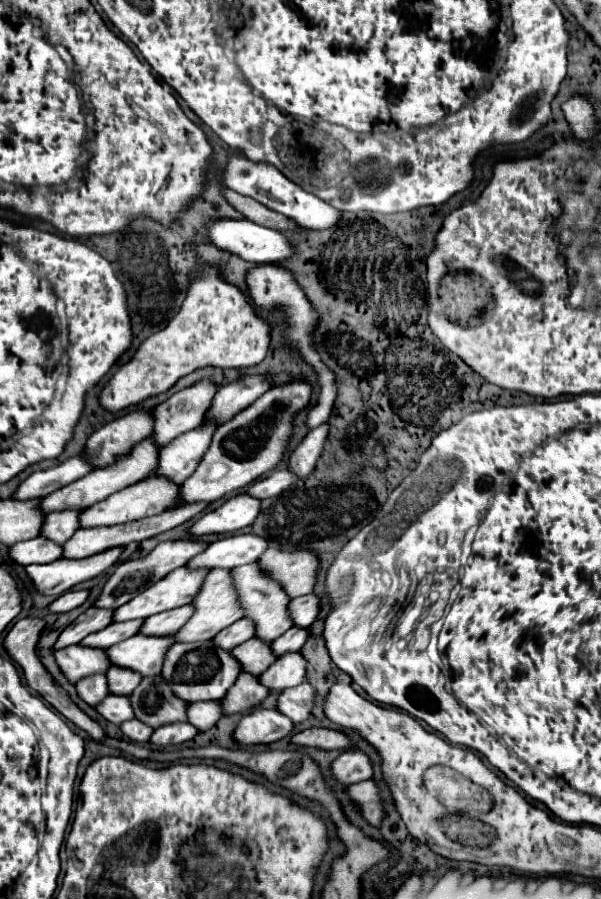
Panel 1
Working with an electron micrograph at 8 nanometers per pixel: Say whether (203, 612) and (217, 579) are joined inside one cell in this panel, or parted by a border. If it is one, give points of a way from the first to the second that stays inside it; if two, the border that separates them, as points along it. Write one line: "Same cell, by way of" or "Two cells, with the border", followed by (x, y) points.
Same cell, by way of (209, 583)

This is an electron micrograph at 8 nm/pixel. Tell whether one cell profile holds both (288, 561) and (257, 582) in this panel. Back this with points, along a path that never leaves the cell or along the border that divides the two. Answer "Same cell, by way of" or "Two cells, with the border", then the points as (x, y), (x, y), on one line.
Two cells, with the border (255, 563), (260, 567), (260, 570), (262, 570), (262, 572), (270, 580), (275, 580), (284, 589), (284, 592), (288, 595), (288, 598), (291, 599)

